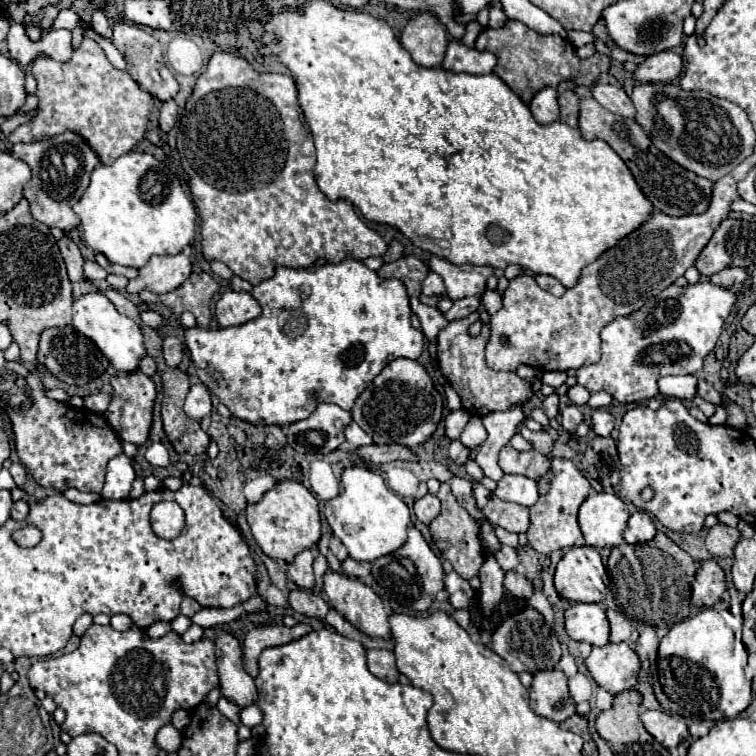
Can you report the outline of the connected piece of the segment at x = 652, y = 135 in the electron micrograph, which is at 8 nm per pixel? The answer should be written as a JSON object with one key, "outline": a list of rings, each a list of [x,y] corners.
{"outline":[[[671,81],[671,83],[635,85],[631,101],[633,101],[635,111],[637,111],[635,121],[643,127],[643,131],[653,141],[653,145],[659,151],[663,151],[671,161],[679,163],[681,167],[685,167],[687,171],[693,171],[699,177],[705,177],[709,181],[717,181],[753,153],[755,131],[751,127],[751,121],[741,107],[737,107],[735,103],[731,103],[727,99],[719,99],[719,97],[705,93],[705,91],[683,91],[677,85],[677,81]]]}

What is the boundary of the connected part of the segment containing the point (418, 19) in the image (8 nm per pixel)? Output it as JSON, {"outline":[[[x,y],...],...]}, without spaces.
{"outline":[[[421,11],[409,19],[399,41],[419,67],[439,67],[445,57],[447,33],[433,13]]]}

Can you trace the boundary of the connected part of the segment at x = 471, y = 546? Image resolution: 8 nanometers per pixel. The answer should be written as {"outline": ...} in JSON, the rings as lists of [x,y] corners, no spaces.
{"outline":[[[441,483],[441,489],[437,493],[439,501],[441,501],[441,513],[431,521],[429,531],[433,537],[435,547],[439,549],[441,557],[451,561],[453,569],[463,577],[463,579],[471,579],[479,575],[481,565],[485,563],[485,553],[483,553],[483,545],[479,539],[479,525],[477,521],[457,503],[457,499],[451,493],[449,483]]]}

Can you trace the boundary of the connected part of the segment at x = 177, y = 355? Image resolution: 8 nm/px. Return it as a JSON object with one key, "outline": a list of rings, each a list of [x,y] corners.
{"outline":[[[167,335],[163,341],[163,355],[165,355],[165,361],[169,367],[177,367],[181,363],[181,357],[183,357],[181,341],[173,335]]]}

